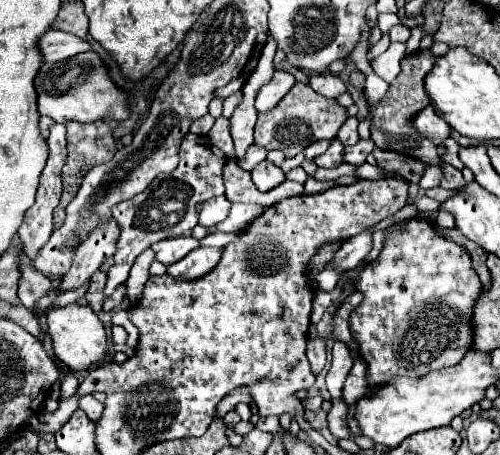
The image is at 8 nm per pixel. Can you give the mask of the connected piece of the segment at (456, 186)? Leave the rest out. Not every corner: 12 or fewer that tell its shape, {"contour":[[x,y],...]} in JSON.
{"contour":[[444,164],[442,188],[460,190],[464,186],[462,172]]}

